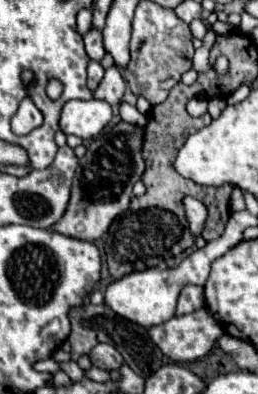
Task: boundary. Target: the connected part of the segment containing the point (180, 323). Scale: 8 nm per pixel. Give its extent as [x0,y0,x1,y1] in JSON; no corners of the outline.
[149,307,223,363]

